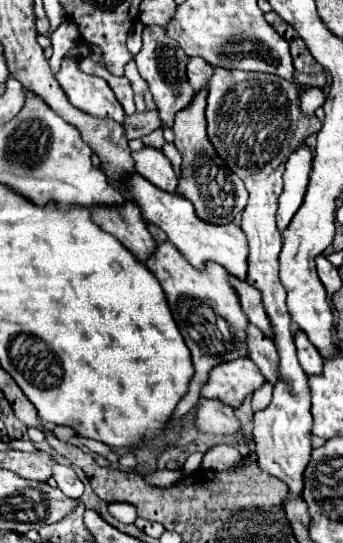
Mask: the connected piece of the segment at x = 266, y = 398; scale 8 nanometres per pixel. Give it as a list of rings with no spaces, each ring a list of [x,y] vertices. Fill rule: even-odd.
[[[265,382],[265,386],[261,386],[257,392],[253,392],[253,398],[251,398],[251,406],[253,406],[253,412],[259,412],[259,410],[265,410],[271,402],[271,392],[273,392],[273,386],[269,382]]]

